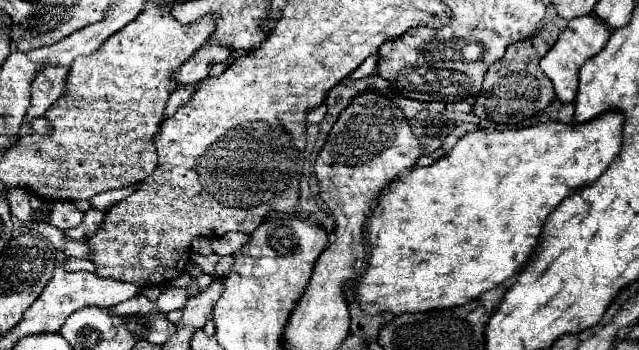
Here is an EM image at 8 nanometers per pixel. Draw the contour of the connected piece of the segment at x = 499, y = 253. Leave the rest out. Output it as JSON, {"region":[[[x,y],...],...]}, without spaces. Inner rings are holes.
{"region":[[[607,111],[601,113],[599,117],[585,121],[585,123],[561,123],[561,121],[547,121],[547,123],[537,123],[531,125],[527,129],[505,129],[505,131],[485,131],[485,129],[475,129],[465,133],[457,145],[453,147],[453,151],[449,155],[445,155],[443,159],[435,161],[429,167],[415,167],[413,171],[409,171],[403,179],[395,179],[393,183],[389,183],[389,193],[381,193],[379,195],[379,203],[373,209],[373,215],[369,219],[367,231],[369,231],[369,243],[375,245],[371,247],[371,257],[369,257],[369,265],[365,269],[365,275],[361,275],[359,279],[359,287],[357,287],[357,301],[361,303],[361,307],[375,315],[381,311],[393,311],[395,315],[401,313],[417,313],[417,311],[431,311],[431,309],[445,309],[445,307],[457,307],[457,305],[465,305],[469,301],[479,299],[479,295],[487,293],[489,289],[501,285],[503,281],[507,281],[513,273],[521,271],[527,261],[531,259],[531,255],[537,251],[537,245],[541,241],[541,231],[543,231],[543,223],[547,221],[547,217],[555,211],[555,207],[569,195],[573,195],[577,189],[585,187],[587,183],[593,183],[599,179],[599,175],[611,165],[611,161],[619,155],[621,151],[621,141],[623,141],[623,113],[619,111]]]}

